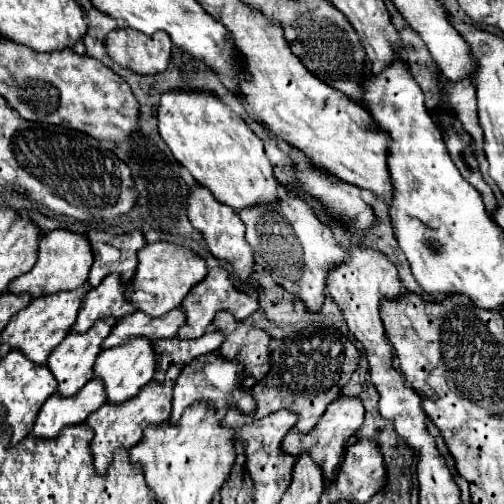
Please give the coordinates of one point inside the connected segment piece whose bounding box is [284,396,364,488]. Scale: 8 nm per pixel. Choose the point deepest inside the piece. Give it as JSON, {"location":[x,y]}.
{"location":[326,443]}

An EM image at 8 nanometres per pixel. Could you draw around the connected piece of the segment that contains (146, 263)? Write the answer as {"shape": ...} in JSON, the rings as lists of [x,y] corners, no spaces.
{"shape":[[[152,242],[140,248],[138,270],[136,276],[130,280],[130,286],[126,288],[126,298],[136,306],[136,310],[142,310],[150,316],[162,316],[180,306],[190,288],[202,282],[206,274],[206,260],[192,248],[172,242]]]}

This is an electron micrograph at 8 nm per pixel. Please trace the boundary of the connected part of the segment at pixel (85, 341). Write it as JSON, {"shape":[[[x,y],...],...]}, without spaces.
{"shape":[[[102,318],[98,320],[96,324],[92,324],[92,328],[84,334],[80,332],[70,332],[64,342],[60,346],[56,346],[56,350],[52,350],[52,354],[48,356],[48,362],[46,366],[52,370],[52,374],[56,376],[56,380],[60,382],[58,384],[58,392],[62,396],[72,396],[76,394],[88,380],[94,378],[92,374],[92,366],[96,362],[96,356],[100,354],[100,342],[104,342],[104,338],[108,338],[112,326],[114,326],[114,318]]]}

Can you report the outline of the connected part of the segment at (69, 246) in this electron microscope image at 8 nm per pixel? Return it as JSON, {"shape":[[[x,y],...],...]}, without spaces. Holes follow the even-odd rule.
{"shape":[[[52,230],[44,234],[40,240],[40,250],[38,250],[38,262],[34,268],[18,278],[14,278],[8,286],[10,292],[14,294],[30,294],[32,298],[44,296],[44,294],[54,294],[60,292],[62,288],[78,288],[88,280],[88,270],[92,266],[92,246],[88,246],[88,236],[70,232],[70,230]],[[40,286],[50,286],[50,292],[42,290]]]}

